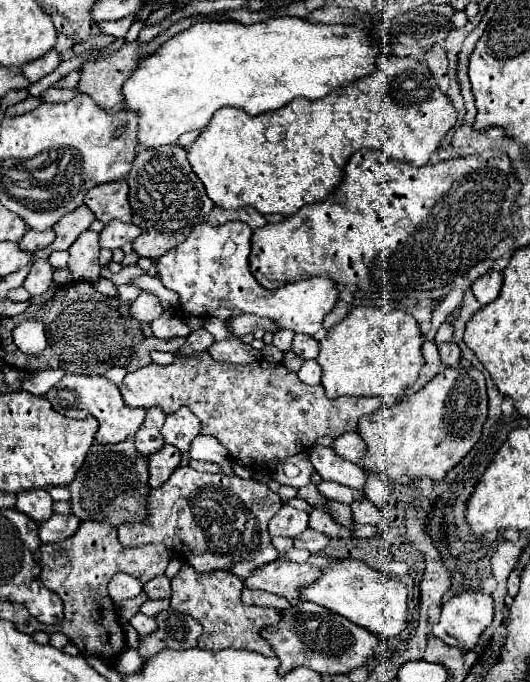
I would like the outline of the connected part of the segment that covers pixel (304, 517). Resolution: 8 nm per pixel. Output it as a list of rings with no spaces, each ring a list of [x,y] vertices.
[[[286,503],[270,519],[270,525],[268,525],[270,535],[282,535],[282,537],[290,537],[290,539],[300,535],[306,527],[308,527],[308,513],[298,511]]]

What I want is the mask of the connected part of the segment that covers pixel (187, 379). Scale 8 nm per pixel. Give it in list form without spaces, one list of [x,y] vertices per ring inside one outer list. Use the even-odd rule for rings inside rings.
[[[208,351],[194,353],[190,357],[176,357],[170,365],[150,363],[136,371],[130,371],[122,385],[120,393],[128,407],[162,407],[164,413],[174,413],[180,405],[190,407],[192,413],[202,421],[202,435],[214,435],[234,459],[240,459],[242,465],[250,465],[252,471],[274,471],[278,463],[286,457],[310,449],[318,437],[330,435],[338,437],[344,433],[354,433],[358,429],[358,419],[362,415],[382,409],[382,399],[378,397],[338,397],[328,399],[322,385],[306,385],[294,371],[288,371],[282,363],[254,361],[246,365],[228,365],[210,357]]]

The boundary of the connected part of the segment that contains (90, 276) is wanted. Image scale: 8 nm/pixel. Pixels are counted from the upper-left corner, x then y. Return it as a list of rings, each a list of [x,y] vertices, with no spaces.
[[[84,231],[68,249],[70,261],[68,269],[72,271],[74,279],[84,279],[90,283],[96,283],[100,277],[100,243],[98,243],[96,231]]]

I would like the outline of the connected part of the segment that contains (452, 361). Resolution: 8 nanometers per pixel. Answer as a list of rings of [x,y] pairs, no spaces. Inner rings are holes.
[[[448,341],[448,343],[440,343],[438,345],[440,349],[440,355],[442,355],[442,361],[450,367],[456,367],[460,363],[460,347],[454,343],[454,341]]]

